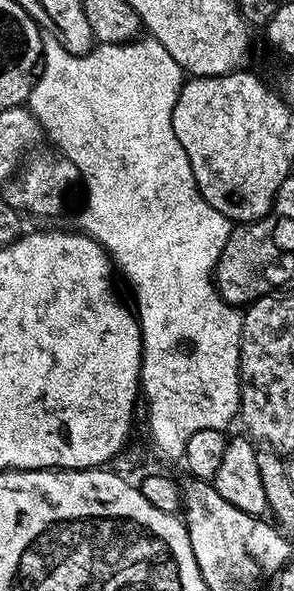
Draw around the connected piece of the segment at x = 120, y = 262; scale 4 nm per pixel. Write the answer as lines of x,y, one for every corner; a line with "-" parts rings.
45,36
42,41
42,75
37,76
36,84
32,86
26,102
29,109
39,123
41,130
57,145
59,152
72,160
79,180
82,182
82,197
84,193
84,210
80,213
79,228
88,236
94,238
101,247
108,252
113,266
119,276
128,280
132,288
131,300
134,302
136,319
140,323
142,335
142,363
140,364
140,387
143,400
148,402
146,424
152,432
152,441
156,449
164,457
183,458
186,442
190,435
207,429
229,428
228,424
237,420
240,412
240,336
242,335
243,312
237,306
229,305
220,298
216,290
214,274
218,255
222,255
222,247
226,247
226,239
232,234
234,225
224,217
202,195
198,183
194,179
194,171
190,167
190,159
186,159
186,151
182,151
182,143
178,143
178,135
174,135
174,103
178,103
178,95
186,80
186,74
178,63
162,47
162,43
151,39
137,39
125,41
122,45
97,44
90,52
75,54
66,51
62,43
56,41
55,36

